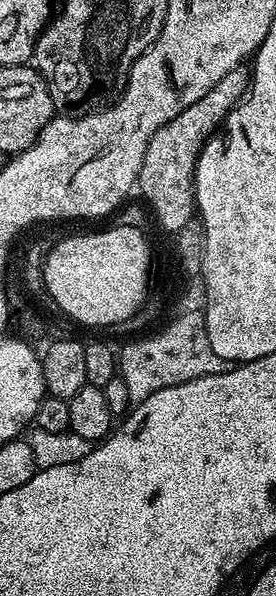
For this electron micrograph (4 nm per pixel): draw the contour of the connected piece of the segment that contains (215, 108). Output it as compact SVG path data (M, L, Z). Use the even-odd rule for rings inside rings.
M238 67L228 72L200 101L186 108L180 116L174 116L167 124L162 124L152 134L141 160L136 186L139 192L141 190L145 198L143 201L149 206L153 219L155 216L164 231L177 234L193 221L196 212L194 176L198 154L248 91L249 71L245 67Z

